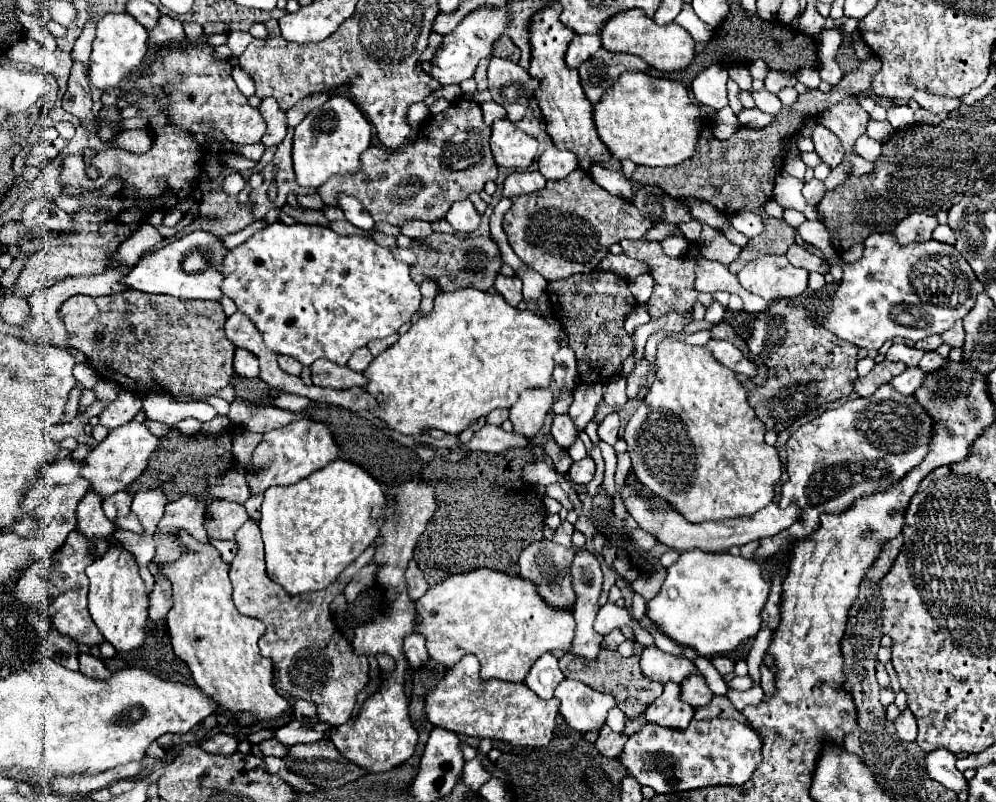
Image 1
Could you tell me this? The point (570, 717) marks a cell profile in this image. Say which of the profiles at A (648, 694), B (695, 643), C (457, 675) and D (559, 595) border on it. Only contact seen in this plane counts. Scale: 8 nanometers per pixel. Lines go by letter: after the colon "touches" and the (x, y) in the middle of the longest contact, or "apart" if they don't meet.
A: touches (593, 688)
B: apart
C: touches (558, 703)
D: apart

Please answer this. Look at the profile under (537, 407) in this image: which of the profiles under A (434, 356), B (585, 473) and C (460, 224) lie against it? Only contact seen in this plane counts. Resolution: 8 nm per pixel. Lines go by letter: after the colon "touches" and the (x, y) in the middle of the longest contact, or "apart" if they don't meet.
A: touches (524, 390)
B: apart
C: apart

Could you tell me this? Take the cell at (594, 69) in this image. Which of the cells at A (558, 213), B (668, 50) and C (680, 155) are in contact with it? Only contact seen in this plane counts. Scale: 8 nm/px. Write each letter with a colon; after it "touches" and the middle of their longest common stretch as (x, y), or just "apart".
A: apart
B: touches (626, 53)
C: touches (616, 80)

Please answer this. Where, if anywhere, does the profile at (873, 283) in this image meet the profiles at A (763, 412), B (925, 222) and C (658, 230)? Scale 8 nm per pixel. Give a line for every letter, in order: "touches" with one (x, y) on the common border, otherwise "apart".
A: touches (840, 338)
B: touches (907, 244)
C: apart

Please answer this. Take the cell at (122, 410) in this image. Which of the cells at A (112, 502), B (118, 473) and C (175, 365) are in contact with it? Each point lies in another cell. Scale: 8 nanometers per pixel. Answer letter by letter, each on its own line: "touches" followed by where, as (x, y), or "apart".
A: apart
B: touches (121, 425)
C: touches (131, 392)

